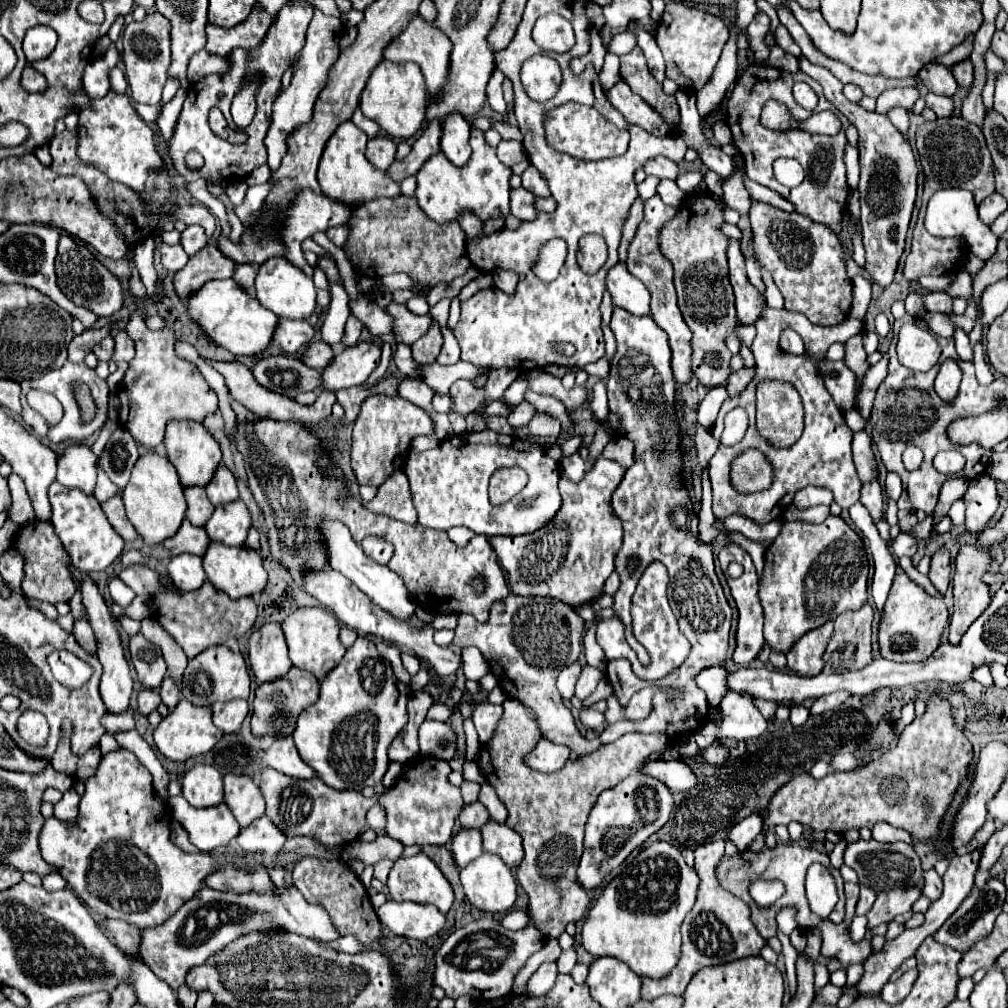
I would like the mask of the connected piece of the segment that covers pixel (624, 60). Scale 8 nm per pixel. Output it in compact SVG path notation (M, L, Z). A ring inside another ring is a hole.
M637 46L635 50L621 56L621 76L627 80L631 90L639 94L649 106L659 110L665 122L677 126L679 124L679 106L675 96L663 92L663 86L649 74L643 50Z

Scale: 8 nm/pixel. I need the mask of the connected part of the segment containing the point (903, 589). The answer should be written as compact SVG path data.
M899 572L893 580L889 598L883 608L883 618L879 622L879 654L893 662L923 662L939 648L947 622L949 612L943 598L929 596L905 572Z

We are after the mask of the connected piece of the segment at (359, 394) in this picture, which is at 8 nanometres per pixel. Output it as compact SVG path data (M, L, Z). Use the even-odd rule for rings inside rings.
M353 386L353 388L345 388L345 390L339 390L337 392L337 400L341 400L341 406L345 408L343 418L339 420L341 426L353 424L357 420L359 406L361 406L361 402L367 396L369 396L369 388L365 388L365 386Z

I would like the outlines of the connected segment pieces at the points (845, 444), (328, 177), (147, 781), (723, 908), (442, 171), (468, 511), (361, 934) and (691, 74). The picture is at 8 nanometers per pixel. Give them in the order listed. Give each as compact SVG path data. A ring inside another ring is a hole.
M767 306L767 310L763 310L763 316L765 316L765 318L755 324L755 326L757 326L757 338L755 338L753 348L751 348L751 350L753 350L753 356L755 356L755 360L757 360L755 378L753 378L753 382L747 386L747 390L745 390L739 398L729 398L729 400L723 402L723 406L721 406L721 410L719 410L719 416L717 416L717 422L715 422L713 428L711 428L713 438L719 440L719 438L721 438L721 432L723 432L723 418L725 418L725 414L727 414L729 410L741 406L741 408L745 408L747 414L749 414L749 430L747 430L745 438L743 438L739 444L735 444L735 446L719 446L719 450L715 452L715 456L713 456L711 462L709 462L709 476L711 476L711 488L713 488L713 514L715 514L717 518L725 518L725 516L729 516L729 514L739 512L739 514L747 514L747 516L753 518L755 522L765 524L765 522L771 522L771 520L781 518L781 514L783 514L783 512L787 510L787 506L793 502L793 496L795 496L799 490L803 490L805 486L823 486L823 488L829 488L829 490L833 492L833 496L835 496L835 502L837 502L841 508L851 508L851 506L859 500L859 488L861 488L861 480L859 480L859 476L857 476L857 472L855 472L855 464L853 464L853 456L851 456L851 434L853 434L853 432L851 432L849 426L845 424L843 412L835 406L831 394L827 392L827 388L825 388L825 384L823 384L823 376L819 374L819 368L817 368L817 360L823 360L823 358L825 358L825 352L827 352L827 348L829 348L833 342L847 342L851 336L861 334L861 332L865 330L865 324L863 324L863 320L857 320L857 318L851 318L851 316L849 316L845 322L841 322L841 324L837 324L837 326L831 326L831 328L825 328L825 326L815 326L815 324L811 324L803 314L801 314L801 316L799 316L799 314L789 316L787 310L773 310L773 308L769 308L769 306ZM785 326L793 328L793 330L803 338L805 350L807 350L813 358L817 358L817 360L807 360L807 358L803 358L803 356L793 356L793 354L787 354L787 352L783 352L783 350L779 348L779 334L781 334L781 330L783 330ZM763 380L783 380L783 382L789 382L789 384L793 384L793 386L797 388L797 392L799 392L801 398L803 398L803 404L805 404L805 430L803 430L803 436L801 436L793 446L789 446L789 448L775 448L775 446L771 446L769 442L765 442L765 438L761 438L761 434L757 434L757 428L755 428L755 388L757 388L757 382L763 382ZM749 446L761 448L761 450L767 454L769 462L771 462L773 468L775 468L775 480L773 480L773 486L765 490L765 492L743 496L743 494L739 494L739 492L731 486L731 482L729 482L729 470L731 470L733 458L737 458L737 456L739 456L745 448L749 448Z
M351 120L339 124L335 134L327 140L321 162L319 162L319 172L317 180L321 186L321 192L337 202L343 202L351 208L359 208L369 200L375 198L395 198L400 194L400 186L393 182L385 172L375 170L375 166L365 158L365 144L367 144L367 134L359 130Z
M121 748L103 756L95 776L85 782L85 794L81 798L77 824L67 826L57 818L45 820L41 828L39 850L43 860L59 870L59 874L67 880L67 888L71 888L91 912L95 912L99 918L119 918L139 928L153 928L171 918L177 908L181 908L191 896L199 892L203 880L209 874L221 870L221 866L229 864L245 872L253 872L255 866L263 866L265 870L269 868L261 852L237 850L235 856L213 856L209 852L187 854L171 842L171 822L173 816L169 814L169 804L155 794L149 770L137 760L133 752Z
M715 840L709 844L703 844L701 848L695 850L695 870L697 876L701 878L701 886L697 890L697 902L687 914L683 926L681 926L681 958L677 968L665 978L665 980L641 980L641 998L643 1000L655 1000L663 994L675 994L683 996L687 984L691 978L705 966L715 966L715 964L727 964L745 956L759 954L759 950L765 946L765 940L759 936L751 922L751 910L745 902L741 902L737 896L729 894L723 890L715 878L715 866L721 860L725 852L725 842Z
M471 126L471 160L467 166L457 168L453 166L445 154L435 154L425 162L425 166L417 174L417 202L421 210L435 222L453 222L461 214L471 212L481 222L487 222L491 218L509 216L509 194L511 194L511 168L503 166L495 154L495 148L491 148L485 142L485 136L481 130Z
M493 430L469 434L461 446L453 444L453 440L443 440L433 450L411 452L405 464L405 474L411 482L419 524L429 528L449 530L455 526L465 526L475 534L485 536L521 536L545 526L545 522L549 522L561 508L561 496L557 490L561 470L557 460L549 458L541 446L523 444L519 438L503 436ZM511 464L527 470L529 484L513 500L495 508L487 496L491 472ZM527 498L533 498L533 502L529 506L521 506Z
M303 858L293 868L293 886L303 894L307 902L321 904L329 912L341 936L353 934L365 946L375 944L383 936L381 922L369 902L369 894L365 886L361 884L361 880L357 878L357 874L347 864L327 862L327 860L317 860L317 858Z
M669 1L655 32L657 46L661 48L667 62L667 78L675 80L679 88L687 88L691 92L701 90L709 82L729 36L727 26L721 18L693 10L682 2Z

